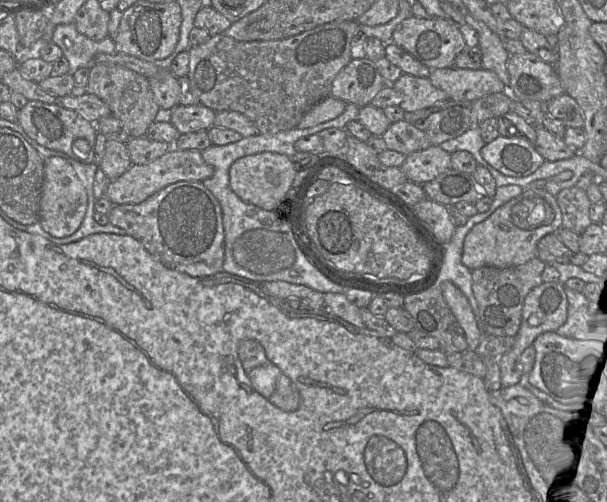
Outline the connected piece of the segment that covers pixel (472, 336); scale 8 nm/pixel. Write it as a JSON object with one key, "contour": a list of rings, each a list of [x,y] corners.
{"contour":[[[450,281],[441,284],[443,297],[464,331],[468,349],[475,351],[483,332],[479,329],[472,308],[465,295]]]}

